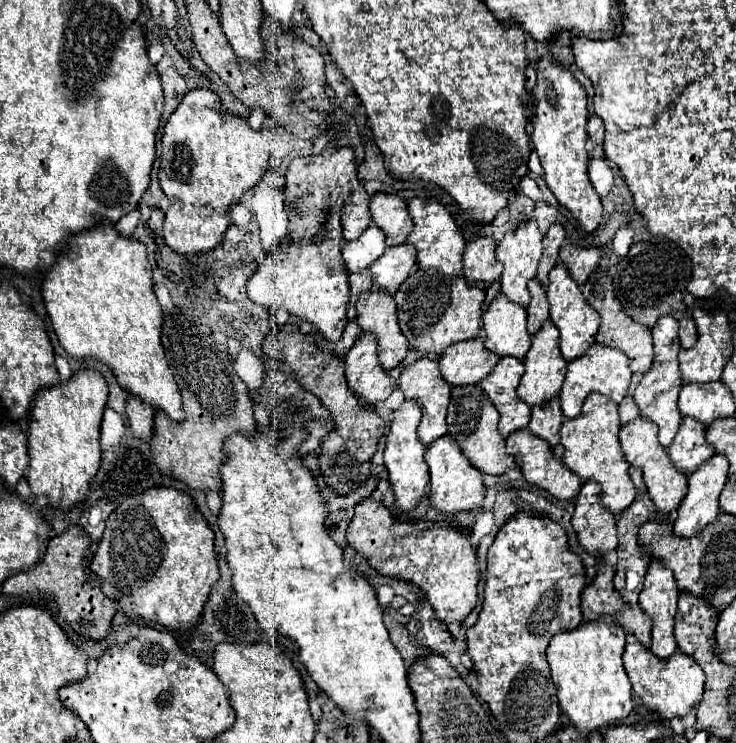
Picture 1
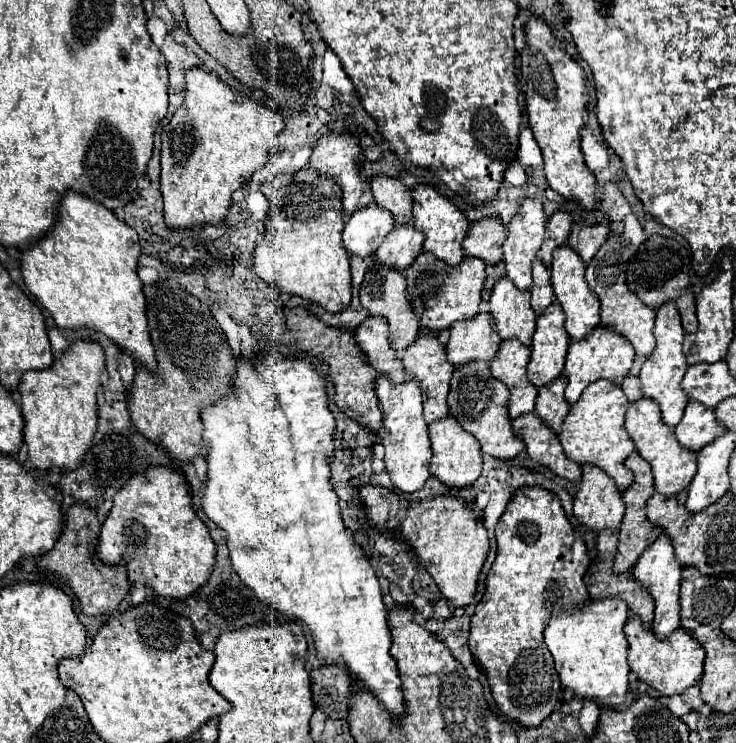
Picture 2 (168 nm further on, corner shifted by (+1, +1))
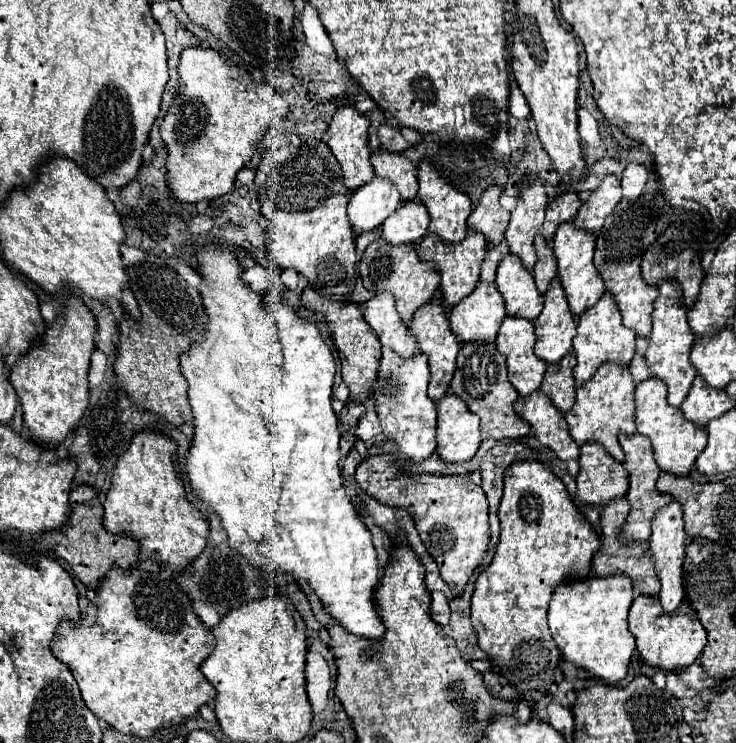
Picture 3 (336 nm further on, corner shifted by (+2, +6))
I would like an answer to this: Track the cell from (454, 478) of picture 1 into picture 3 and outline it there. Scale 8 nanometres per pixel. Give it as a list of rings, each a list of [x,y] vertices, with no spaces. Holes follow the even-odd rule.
[[[447,391],[437,403],[437,453],[445,463],[469,461],[479,445],[479,417],[467,411],[467,405]]]

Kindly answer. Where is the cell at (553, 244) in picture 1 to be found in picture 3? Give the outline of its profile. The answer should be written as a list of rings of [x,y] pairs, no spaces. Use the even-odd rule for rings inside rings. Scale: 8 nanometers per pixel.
[[[563,193],[555,199],[551,199],[549,205],[547,205],[547,213],[545,213],[543,237],[547,241],[551,241],[561,223],[571,223],[573,221],[577,209],[579,209],[577,193]]]

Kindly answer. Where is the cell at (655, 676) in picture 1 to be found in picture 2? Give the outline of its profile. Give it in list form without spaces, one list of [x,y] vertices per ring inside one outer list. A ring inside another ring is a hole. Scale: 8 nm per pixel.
[[[630,614],[630,618],[626,620],[626,626],[624,626],[624,634],[630,644],[628,660],[630,660],[632,672],[638,676],[638,680],[650,684],[662,696],[680,694],[686,688],[700,682],[706,652],[704,652],[702,644],[696,642],[696,638],[692,638],[692,634],[686,632],[684,628],[678,628],[678,630],[674,630],[674,634],[660,640],[660,638],[656,638],[656,634],[650,628],[642,626],[642,622],[636,614]]]

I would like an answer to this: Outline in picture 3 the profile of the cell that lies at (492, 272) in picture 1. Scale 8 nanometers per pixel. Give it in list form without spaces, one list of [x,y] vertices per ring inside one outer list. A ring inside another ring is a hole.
[[[489,187],[467,219],[467,227],[471,231],[483,233],[487,245],[499,245],[509,225],[509,211],[499,205],[499,197],[501,189]]]

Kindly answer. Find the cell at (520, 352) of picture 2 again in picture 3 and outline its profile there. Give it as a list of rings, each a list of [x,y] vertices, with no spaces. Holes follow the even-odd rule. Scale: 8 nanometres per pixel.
[[[505,317],[495,345],[507,359],[509,381],[517,389],[517,393],[521,397],[529,397],[531,393],[535,393],[543,381],[547,365],[533,353],[533,323],[527,319]]]

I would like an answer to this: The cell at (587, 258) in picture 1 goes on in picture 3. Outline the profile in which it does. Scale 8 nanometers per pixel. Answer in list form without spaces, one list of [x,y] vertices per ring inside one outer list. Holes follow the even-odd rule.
[[[607,175],[601,181],[601,185],[589,195],[589,199],[579,207],[573,225],[597,235],[599,229],[603,227],[603,221],[619,201],[621,201],[621,183],[617,177]]]

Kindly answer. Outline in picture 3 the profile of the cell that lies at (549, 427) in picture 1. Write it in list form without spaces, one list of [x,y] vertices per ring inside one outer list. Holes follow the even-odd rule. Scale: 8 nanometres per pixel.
[[[567,353],[559,363],[555,365],[547,365],[543,383],[541,383],[541,393],[545,393],[553,405],[561,411],[567,413],[573,405],[575,405],[575,379],[571,375],[573,367],[575,367],[575,355]]]

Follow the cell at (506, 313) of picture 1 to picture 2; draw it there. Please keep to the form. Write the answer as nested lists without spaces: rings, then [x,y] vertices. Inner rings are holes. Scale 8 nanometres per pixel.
[[[502,276],[494,282],[490,312],[500,338],[518,338],[524,344],[532,342],[538,314],[530,306],[530,292],[516,290],[510,278]]]

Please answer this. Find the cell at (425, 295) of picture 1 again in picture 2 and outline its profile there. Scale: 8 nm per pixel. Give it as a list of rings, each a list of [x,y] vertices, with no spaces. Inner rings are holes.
[[[422,252],[406,270],[408,294],[422,326],[428,326],[428,330],[432,332],[440,332],[458,320],[476,316],[480,312],[478,306],[482,300],[482,286],[486,280],[484,268],[486,262],[480,258],[464,258],[458,266],[450,266],[438,260],[434,254]]]

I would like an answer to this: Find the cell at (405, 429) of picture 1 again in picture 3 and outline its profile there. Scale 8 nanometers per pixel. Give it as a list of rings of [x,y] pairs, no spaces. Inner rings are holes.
[[[385,349],[377,373],[377,381],[373,385],[373,399],[379,423],[383,427],[383,435],[391,439],[399,455],[411,463],[423,463],[435,451],[435,427],[437,427],[437,411],[435,403],[427,397],[429,369],[427,357],[415,355],[413,359],[403,361],[397,353]]]

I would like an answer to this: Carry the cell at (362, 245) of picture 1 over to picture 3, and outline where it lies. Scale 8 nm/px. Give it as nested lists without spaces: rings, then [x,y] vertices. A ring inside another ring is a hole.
[[[375,177],[371,183],[351,193],[347,215],[355,233],[379,227],[399,205],[399,193],[387,179]]]

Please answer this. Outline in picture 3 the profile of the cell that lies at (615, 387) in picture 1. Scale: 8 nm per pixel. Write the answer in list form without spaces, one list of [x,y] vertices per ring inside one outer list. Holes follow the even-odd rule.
[[[605,293],[597,305],[587,309],[579,317],[577,335],[573,339],[573,353],[577,357],[577,365],[573,369],[573,377],[575,377],[577,385],[583,385],[585,381],[589,381],[591,375],[595,375],[595,371],[607,361],[617,363],[617,365],[629,365],[629,361],[633,359],[633,355],[635,355],[635,333],[621,323],[619,309],[617,309],[617,305],[609,293]]]

